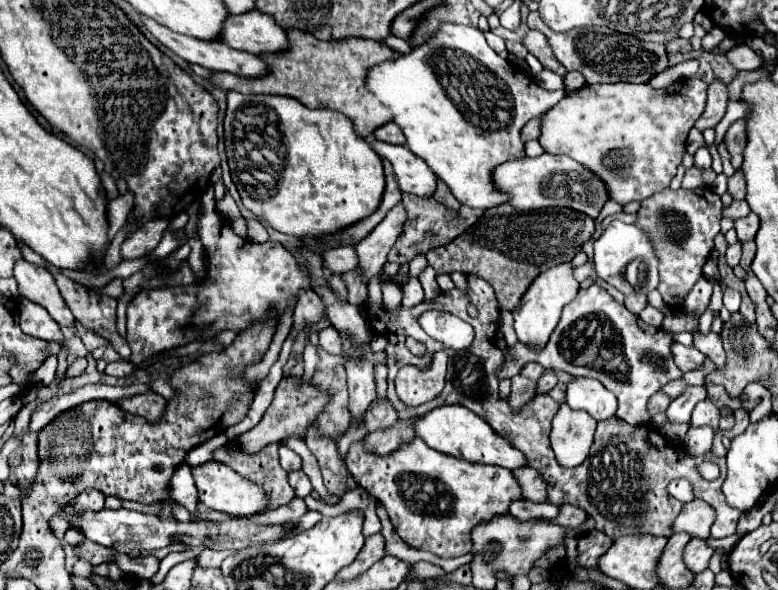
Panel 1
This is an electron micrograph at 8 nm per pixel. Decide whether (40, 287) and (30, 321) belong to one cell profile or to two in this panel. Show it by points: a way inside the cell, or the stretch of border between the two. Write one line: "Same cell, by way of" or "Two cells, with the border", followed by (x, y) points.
Two cells, with the border (20, 297), (46, 308), (51, 318), (57, 324), (60, 324), (61, 327)

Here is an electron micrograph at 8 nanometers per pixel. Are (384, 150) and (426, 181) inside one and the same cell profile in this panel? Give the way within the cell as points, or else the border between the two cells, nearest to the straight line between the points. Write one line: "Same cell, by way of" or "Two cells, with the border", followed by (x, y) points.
Same cell, by way of (411, 171)

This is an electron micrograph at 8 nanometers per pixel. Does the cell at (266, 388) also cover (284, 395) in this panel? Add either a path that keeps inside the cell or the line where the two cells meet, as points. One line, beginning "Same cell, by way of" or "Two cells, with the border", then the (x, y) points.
Two cells, with the border (233, 441), (241, 434), (254, 428), (263, 419), (267, 408), (269, 408), (273, 401), (275, 390), (284, 377)

